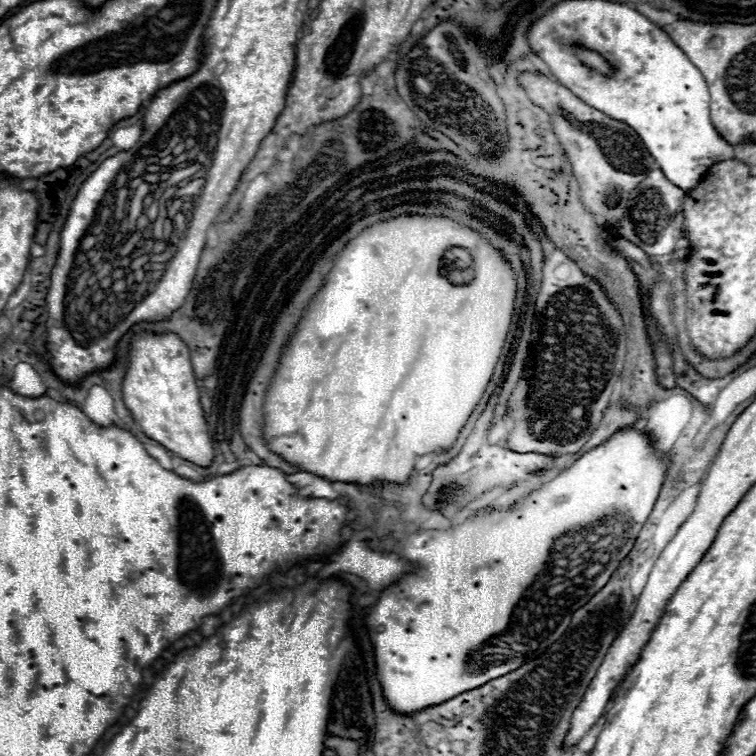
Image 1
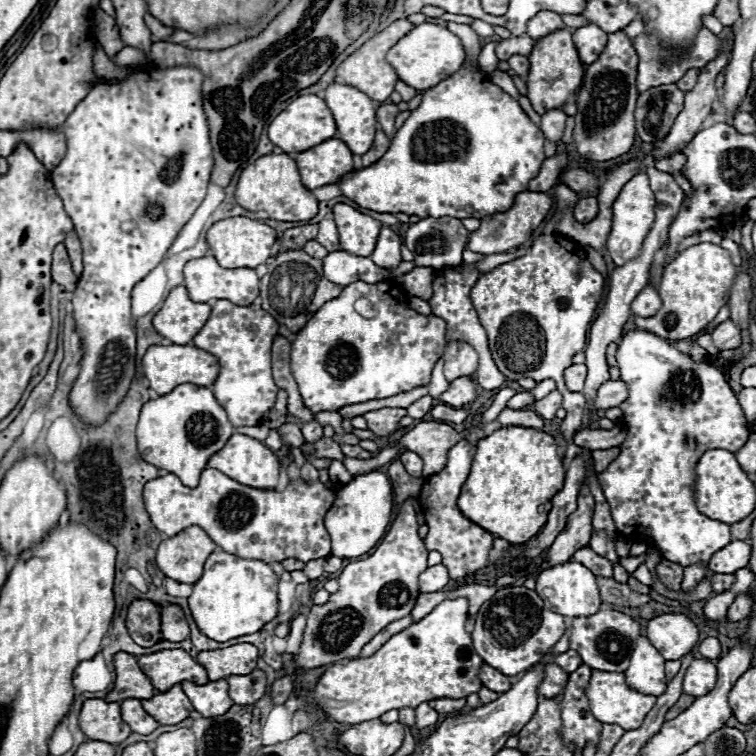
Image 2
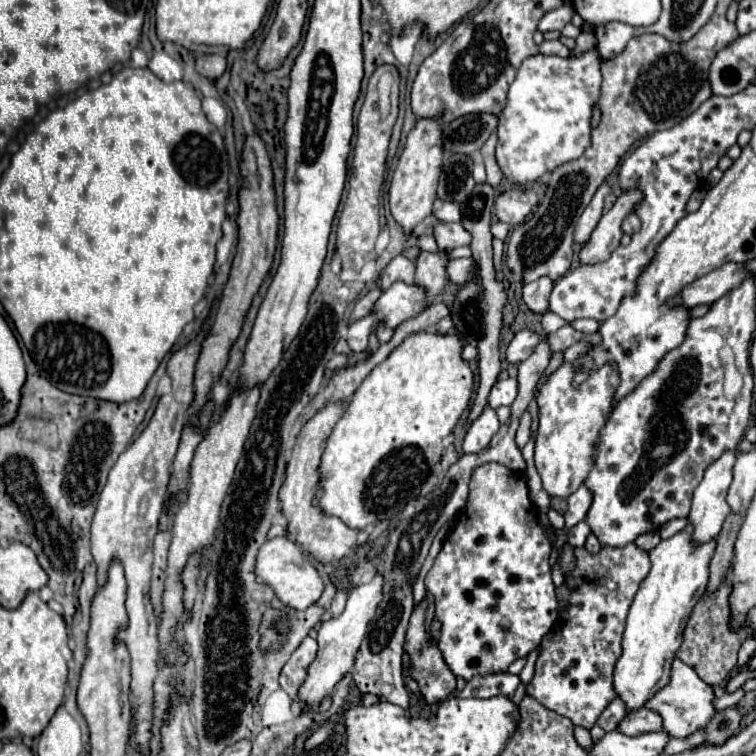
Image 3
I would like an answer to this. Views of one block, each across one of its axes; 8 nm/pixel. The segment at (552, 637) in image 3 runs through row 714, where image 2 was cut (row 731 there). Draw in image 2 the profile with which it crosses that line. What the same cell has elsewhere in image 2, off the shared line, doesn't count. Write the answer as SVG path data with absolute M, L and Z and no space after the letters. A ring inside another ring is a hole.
M580 666L576 672L568 676L568 684L564 690L564 698L560 702L562 708L562 738L568 748L574 752L576 748L584 748L586 742L598 744L602 722L598 722L588 706L586 686L590 678L590 668Z

